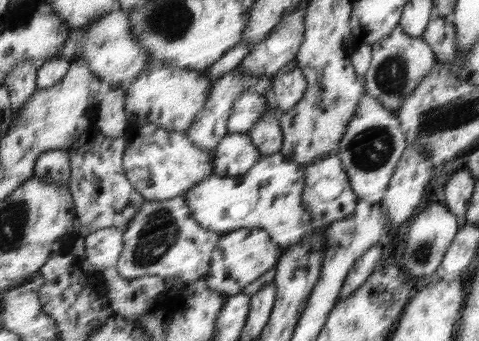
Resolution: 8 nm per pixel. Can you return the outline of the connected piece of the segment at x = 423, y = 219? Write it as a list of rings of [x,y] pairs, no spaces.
[[[435,202],[417,214],[410,227],[405,253],[403,253],[403,261],[405,261],[411,275],[421,277],[423,282],[431,281],[434,279],[439,264],[443,263],[444,255],[451,247],[456,233],[460,231],[460,223],[456,214],[453,214],[445,204],[441,205]]]

